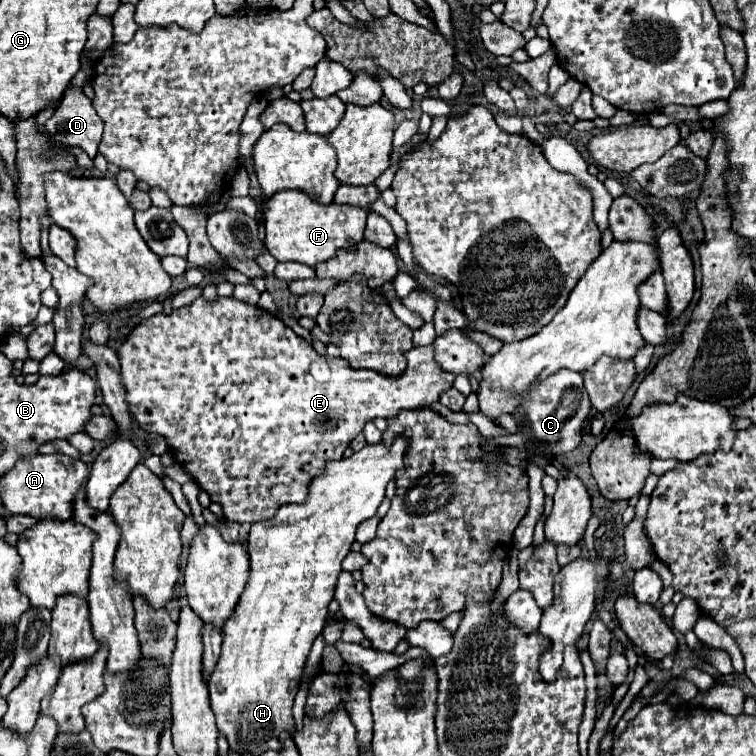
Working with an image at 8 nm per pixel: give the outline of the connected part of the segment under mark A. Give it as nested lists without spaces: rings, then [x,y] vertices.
[[[39,454],[37,458],[17,462],[3,474],[3,504],[9,514],[29,514],[37,520],[69,520],[73,516],[73,500],[87,480],[89,468],[83,460],[73,460],[63,454]]]

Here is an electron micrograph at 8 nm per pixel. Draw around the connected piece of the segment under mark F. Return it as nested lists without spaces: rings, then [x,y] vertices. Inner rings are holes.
[[[279,190],[265,200],[265,244],[277,262],[315,266],[337,250],[351,250],[363,240],[365,210],[347,204],[319,204],[299,190]]]

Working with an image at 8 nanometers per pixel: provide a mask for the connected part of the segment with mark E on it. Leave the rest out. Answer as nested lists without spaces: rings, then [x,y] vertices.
[[[197,298],[191,306],[183,306],[171,312],[171,316],[159,312],[141,324],[137,324],[131,334],[127,336],[125,344],[117,352],[119,362],[121,362],[121,376],[123,376],[123,386],[127,390],[127,404],[133,420],[139,422],[139,426],[151,434],[161,434],[171,442],[171,452],[175,460],[199,482],[199,486],[211,496],[213,502],[219,502],[223,506],[223,514],[227,520],[235,520],[239,524],[253,524],[257,520],[267,520],[275,516],[279,506],[283,504],[299,504],[305,502],[309,494],[309,486],[315,476],[323,474],[327,468],[327,462],[341,460],[345,448],[351,444],[351,440],[363,430],[365,422],[373,418],[391,418],[399,414],[399,410],[415,410],[421,406],[431,406],[433,402],[439,400],[441,392],[449,390],[453,386],[453,374],[447,374],[447,370],[439,368],[433,360],[433,346],[421,346],[421,348],[411,348],[405,358],[407,358],[407,368],[399,376],[387,376],[379,374],[377,370],[353,370],[347,366],[345,360],[341,358],[331,358],[331,356],[319,356],[309,342],[299,338],[283,320],[277,316],[269,314],[267,310],[261,310],[259,306],[251,306],[245,302],[231,298],[217,298],[215,302],[207,302],[205,298]]]

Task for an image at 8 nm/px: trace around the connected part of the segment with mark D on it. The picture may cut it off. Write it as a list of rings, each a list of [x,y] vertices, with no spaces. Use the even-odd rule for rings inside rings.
[[[67,88],[43,130],[59,144],[81,148],[89,158],[95,158],[103,134],[103,120],[81,88]]]

